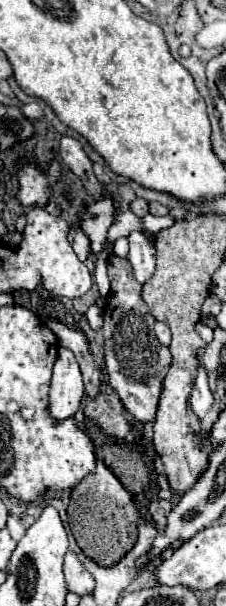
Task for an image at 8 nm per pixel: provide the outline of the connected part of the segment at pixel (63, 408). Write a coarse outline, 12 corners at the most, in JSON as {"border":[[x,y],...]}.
{"border":[[60,347],[48,395],[50,417],[74,417],[84,397],[72,351]]}

